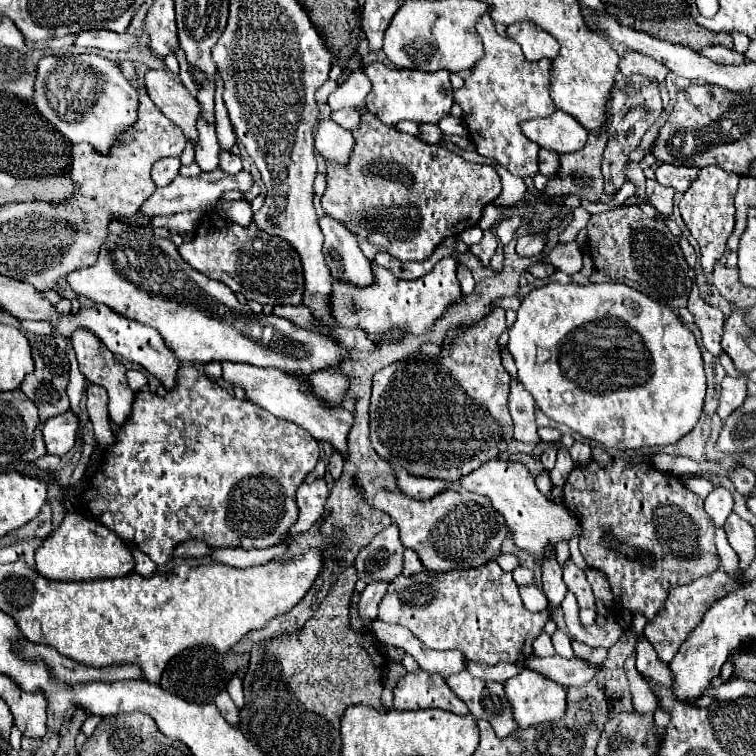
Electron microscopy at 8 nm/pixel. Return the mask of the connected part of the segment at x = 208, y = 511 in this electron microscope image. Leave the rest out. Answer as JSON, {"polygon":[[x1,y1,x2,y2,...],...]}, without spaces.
{"polygon":[[181,365,181,369,177,371,177,381,175,387,167,391,165,397,151,393,151,391,139,391,135,395,135,403,133,403,133,411,131,417,127,419,127,423,119,429,117,437,115,437,115,447,103,457,103,463,97,467,97,471,93,473,89,487,85,491,85,511,99,523,103,523,105,527,109,527,111,531,115,531,123,541,135,541,137,547,147,553,157,565,163,565,167,561,171,561,171,551,177,543,181,541,189,541,189,539,197,539,207,543,209,547,241,547,241,549,267,549,273,545,279,545,287,539,289,527,293,527,293,523,297,523,297,501,295,501,295,493,297,487,305,481,305,475,309,471,313,471,315,463,319,459,319,445,317,441,309,435,309,431,305,431,303,427,297,427,295,423,277,419,275,415,271,415,269,411,257,407,255,403,247,401,247,399,237,399,235,395,231,395,229,391,225,391,221,385,217,385,209,375,205,375,203,371,199,371,193,365]]}

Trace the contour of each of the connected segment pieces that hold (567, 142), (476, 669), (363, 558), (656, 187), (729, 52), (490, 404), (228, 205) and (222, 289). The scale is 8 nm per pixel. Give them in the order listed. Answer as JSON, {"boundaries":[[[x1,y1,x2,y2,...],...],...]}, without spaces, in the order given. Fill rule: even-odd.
{"boundaries":[[[557,109,549,117,539,117,521,123,523,135,535,141,543,149,551,149,557,153,571,153,585,147,587,131,585,127,573,119,569,113]],[[467,663,465,671,469,671,473,677,485,679,485,681,507,681,509,677,517,675,523,667,517,663,497,663,497,665,483,665,483,663]],[[391,523,387,529,377,533,375,539,365,549,359,551,355,559,357,577,367,585,377,581,383,583,393,581,403,573,403,563,401,563,403,551,405,547,399,539,397,525]],[[647,179,647,199,659,213,667,217,673,211,673,193,675,191,671,187,661,187,655,179]],[[711,45,711,47,701,49,699,53,705,55,705,57,709,57,711,61,717,61,717,63,727,63,727,65,733,65,733,63,745,63,745,53,737,53,735,49,729,49,729,47]],[[495,309,473,327,451,333,441,355,431,359,415,355,387,365,373,375,373,395,369,407,369,431,377,455,391,467,405,467,413,477,459,481,489,459,499,457,513,439,513,421,507,409,509,373,501,365,499,335,505,331,505,311]],[[237,199,237,201,219,201,217,203,217,213,221,211,221,215,225,215,227,219,247,227,253,219,253,211,251,211,251,205,247,199]],[[139,231,109,235,97,263,71,271,65,279,81,297,103,303,119,315,159,331,179,361,237,361,309,377,313,371,323,371,325,367,341,367,351,357,347,347,327,335,301,329,275,313,253,313,237,301,225,283,189,267,179,257,173,241,145,237]]]}

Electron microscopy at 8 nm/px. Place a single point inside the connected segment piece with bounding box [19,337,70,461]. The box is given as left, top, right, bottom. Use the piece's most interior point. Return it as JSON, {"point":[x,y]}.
{"point":[52,368]}

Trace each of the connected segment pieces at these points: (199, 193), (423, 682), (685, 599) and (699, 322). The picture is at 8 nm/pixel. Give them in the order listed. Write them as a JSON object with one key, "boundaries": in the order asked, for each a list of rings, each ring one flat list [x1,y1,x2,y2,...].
{"boundaries":[[[215,169,211,173,203,173,201,177,175,177,175,181,171,181,167,187,157,187,155,193,141,205,141,213,147,217,157,217,157,215,175,215,175,213,183,213,183,211,201,211,207,213,215,207,217,199,221,197,221,193,237,189,237,191,249,191,253,185,253,177,247,171,241,171,237,175,229,175,221,169]],[[409,671,399,677,393,689,393,709,445,709,467,715,467,705,449,689,443,675,427,671]],[[717,571,711,577,703,577,703,579,695,581,695,583,691,583,689,587,675,587,675,589,671,589,669,599,665,603,665,609,645,627,645,637,651,641,651,645,659,653,659,659,669,663,673,659,673,655,677,653,679,645,683,643,683,639,687,639,691,629,695,629,699,625,707,605,711,605,715,599,725,597,727,593,735,591,737,587,739,585,731,585,731,581,729,581,725,571]],[[693,285,693,291,689,295,689,305,687,309,695,317,695,325,699,327,703,335,703,345,709,353,719,357,723,351,721,347,721,337,723,337,723,327,725,327,725,315,717,305,711,305,699,297,697,285]]]}

